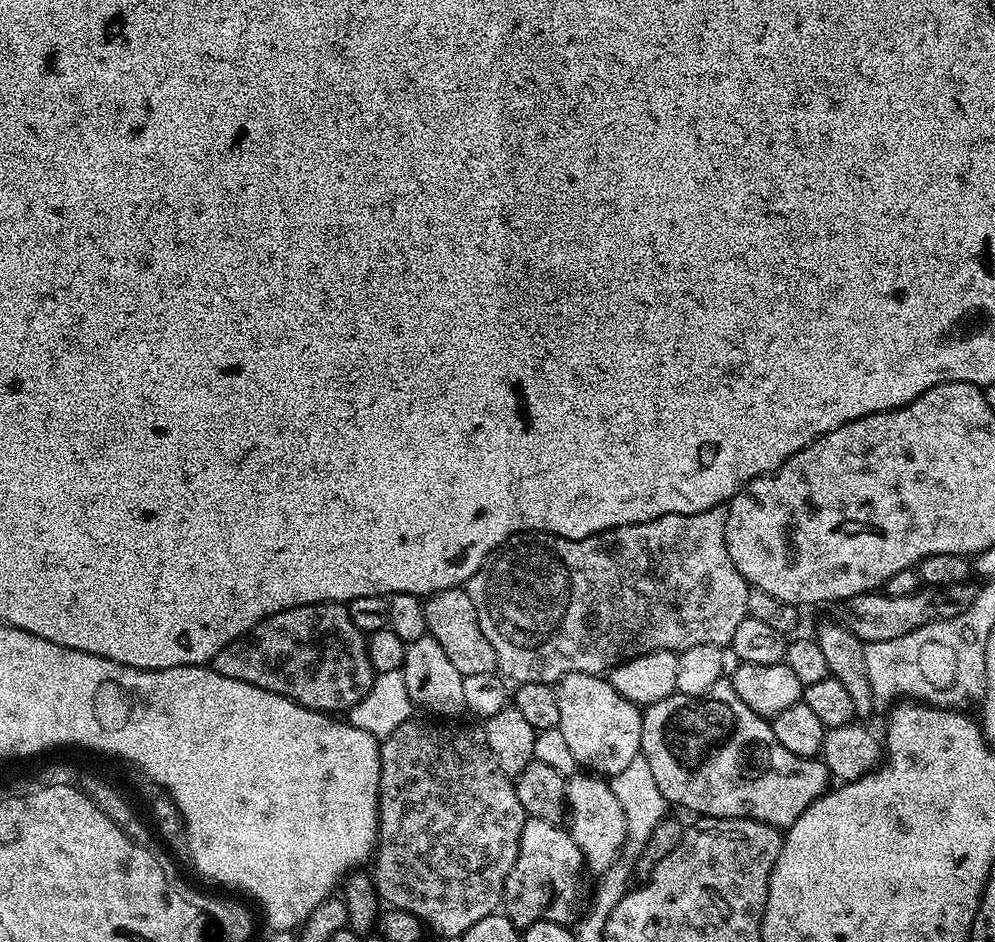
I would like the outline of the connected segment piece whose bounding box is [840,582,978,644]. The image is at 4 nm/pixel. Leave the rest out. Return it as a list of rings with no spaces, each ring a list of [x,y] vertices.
[[[972,582],[955,584],[954,586],[934,586],[917,588],[913,596],[894,598],[886,596],[879,591],[863,592],[843,601],[841,623],[865,644],[886,642],[890,638],[902,638],[902,634],[910,634],[927,624],[939,620],[951,620],[962,614],[972,602],[978,591],[977,585]]]

